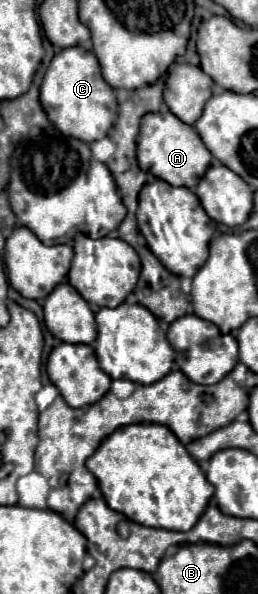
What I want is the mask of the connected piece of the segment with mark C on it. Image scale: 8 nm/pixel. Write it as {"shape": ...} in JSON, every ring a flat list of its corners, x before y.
{"shape":[[81,46,65,48,53,56,41,84,39,102,47,118,61,134,79,138,87,144,105,138,117,118,115,90,103,80,101,66,95,54]]}

